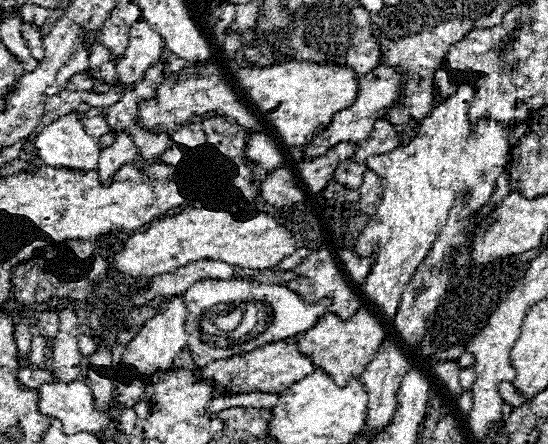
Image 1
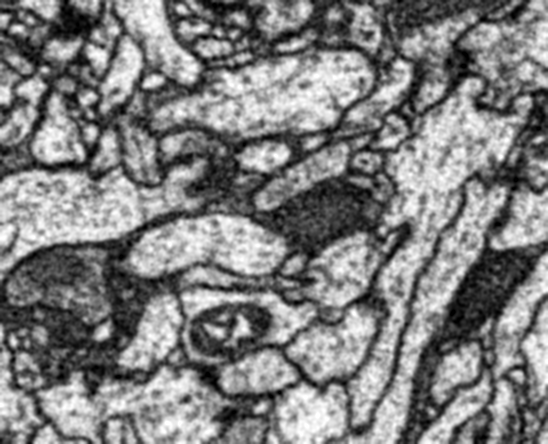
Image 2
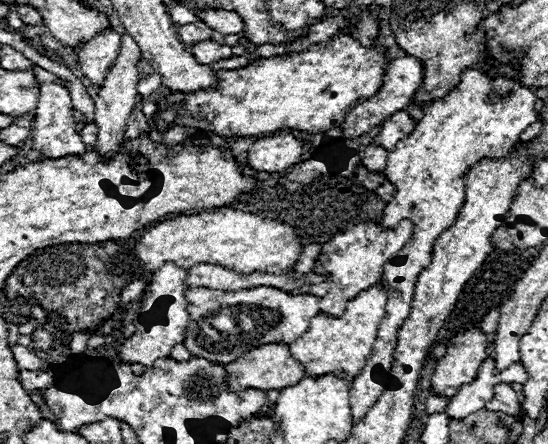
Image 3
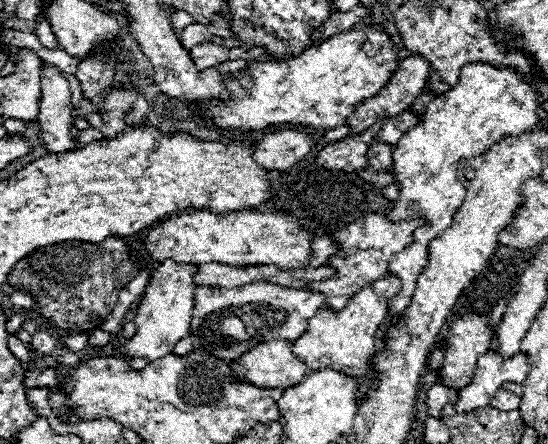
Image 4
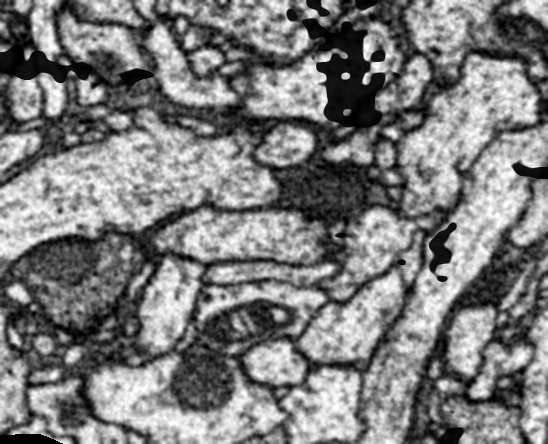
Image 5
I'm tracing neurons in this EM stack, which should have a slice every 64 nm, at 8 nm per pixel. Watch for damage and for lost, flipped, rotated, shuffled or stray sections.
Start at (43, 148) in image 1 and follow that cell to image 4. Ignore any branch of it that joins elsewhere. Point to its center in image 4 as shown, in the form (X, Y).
(55, 119)

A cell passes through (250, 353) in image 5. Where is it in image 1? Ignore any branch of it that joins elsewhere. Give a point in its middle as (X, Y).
(272, 369)

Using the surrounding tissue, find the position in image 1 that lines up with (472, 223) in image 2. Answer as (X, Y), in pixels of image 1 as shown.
(463, 230)

